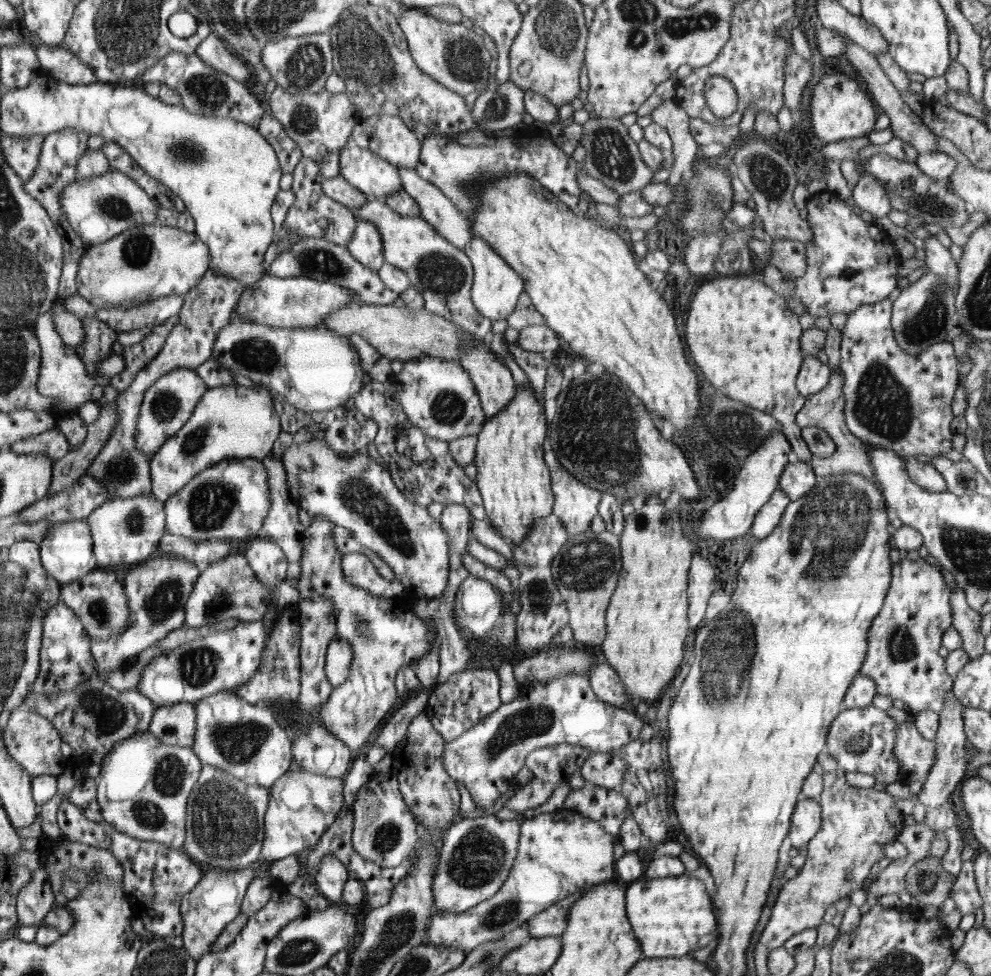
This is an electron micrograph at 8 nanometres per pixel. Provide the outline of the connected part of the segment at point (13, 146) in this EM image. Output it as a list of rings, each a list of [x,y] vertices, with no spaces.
[[[32,135],[26,139],[2,136],[1,139],[6,163],[17,171],[18,177],[28,182],[34,176],[34,170],[38,166],[44,135]]]

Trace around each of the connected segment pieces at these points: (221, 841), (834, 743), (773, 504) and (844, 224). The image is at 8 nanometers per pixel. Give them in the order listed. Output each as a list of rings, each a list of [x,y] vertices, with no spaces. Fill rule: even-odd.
[[[214,766],[202,770],[202,782],[190,793],[190,837],[183,851],[204,869],[243,869],[261,858],[265,836],[265,817],[268,815],[272,791],[230,777]]]
[[[873,705],[865,708],[843,708],[828,731],[826,746],[828,754],[837,760],[837,766],[845,773],[862,772],[876,778],[880,784],[900,780],[900,764],[894,756],[894,743],[898,726],[894,718]]]
[[[778,488],[768,500],[768,503],[760,508],[751,527],[752,536],[756,538],[757,542],[768,536],[768,534],[772,534],[772,530],[779,525],[782,514],[786,511],[789,502],[787,494]]]
[[[822,192],[821,194],[814,194],[810,197],[807,202],[807,222],[812,232],[812,239],[810,243],[805,244],[806,248],[806,260],[808,260],[808,269],[806,269],[806,273],[804,273],[803,277],[798,277],[794,279],[794,295],[806,305],[806,309],[808,309],[808,313],[813,317],[818,316],[832,316],[832,314],[836,314],[836,312],[844,312],[844,314],[850,314],[850,312],[854,312],[858,308],[858,306],[870,305],[881,300],[888,299],[888,294],[897,287],[897,276],[898,276],[898,265],[901,264],[902,258],[898,256],[898,252],[896,252],[896,248],[894,248],[893,240],[886,234],[885,231],[879,229],[876,224],[866,222],[862,219],[862,216],[855,214],[853,208],[846,204],[845,201],[841,200],[835,192]]]

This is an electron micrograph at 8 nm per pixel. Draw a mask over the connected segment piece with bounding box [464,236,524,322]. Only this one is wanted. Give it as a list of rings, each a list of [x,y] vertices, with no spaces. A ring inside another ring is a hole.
[[[473,236],[473,240],[464,246],[464,252],[469,255],[473,263],[473,288],[472,299],[477,310],[490,318],[492,322],[496,320],[505,320],[514,312],[518,298],[524,291],[524,281],[522,277],[514,270],[502,256],[498,256],[482,238]]]

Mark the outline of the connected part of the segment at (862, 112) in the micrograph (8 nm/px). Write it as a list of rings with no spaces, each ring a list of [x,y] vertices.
[[[839,74],[823,75],[821,82],[814,86],[808,110],[814,134],[823,144],[868,136],[874,130],[879,115],[866,89],[853,79]]]

